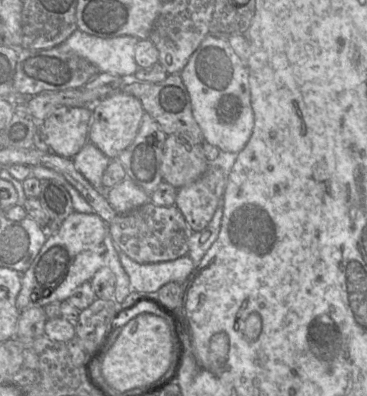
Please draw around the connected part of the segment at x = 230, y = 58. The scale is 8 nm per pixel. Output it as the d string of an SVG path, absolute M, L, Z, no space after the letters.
M207 34L179 74L189 93L192 114L204 140L221 151L240 152L254 127L247 63L236 55L228 40Z

